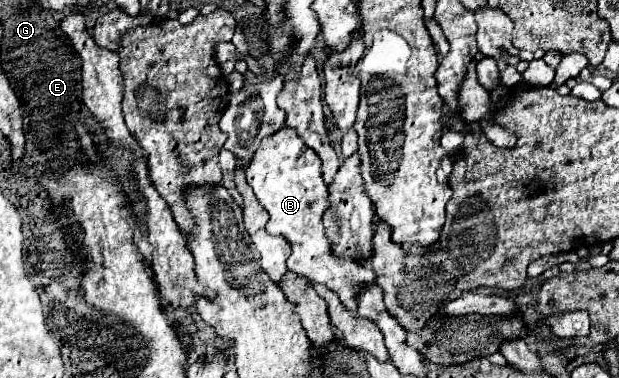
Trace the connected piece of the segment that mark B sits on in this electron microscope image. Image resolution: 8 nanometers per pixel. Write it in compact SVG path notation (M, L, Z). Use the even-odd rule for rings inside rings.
M281 128L275 136L267 136L255 152L255 160L245 170L247 182L253 188L259 204L269 212L267 232L283 236L291 244L291 256L287 268L297 276L303 276L315 284L323 284L339 294L345 308L357 314L357 296L363 288L375 282L375 272L371 264L355 264L355 260L339 260L331 248L327 248L327 238L323 232L321 216L329 208L327 204L327 186L321 178L319 156L311 152L299 140L293 128Z

